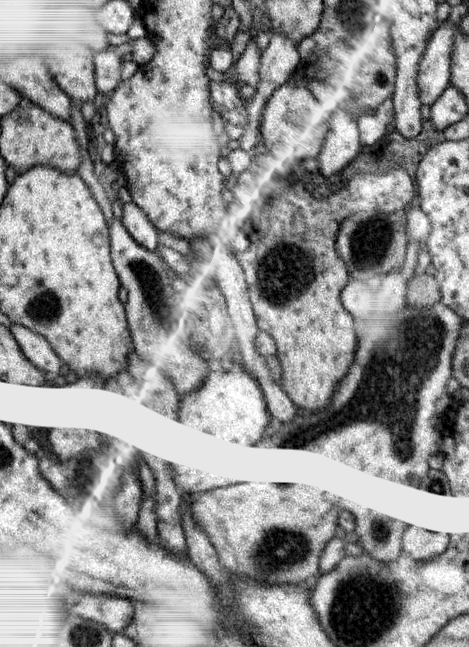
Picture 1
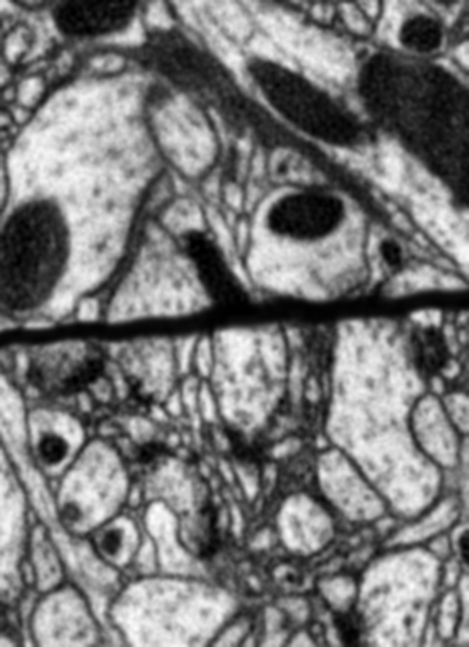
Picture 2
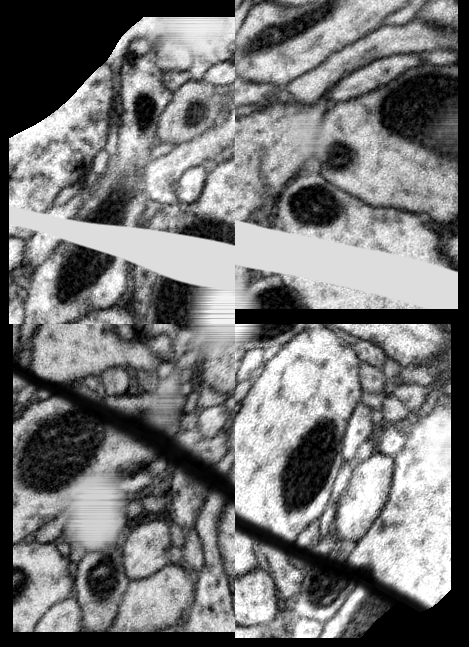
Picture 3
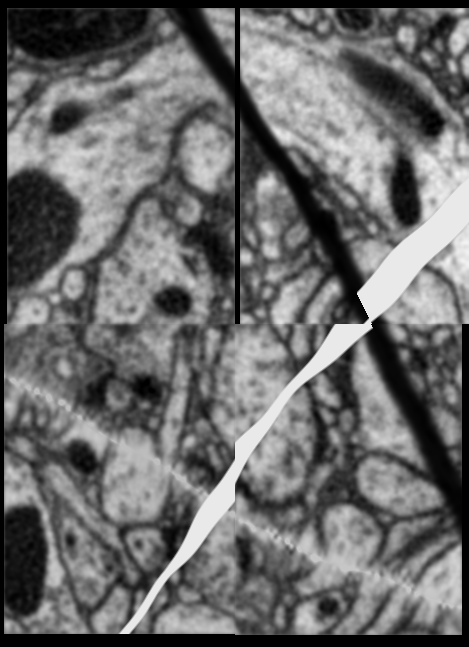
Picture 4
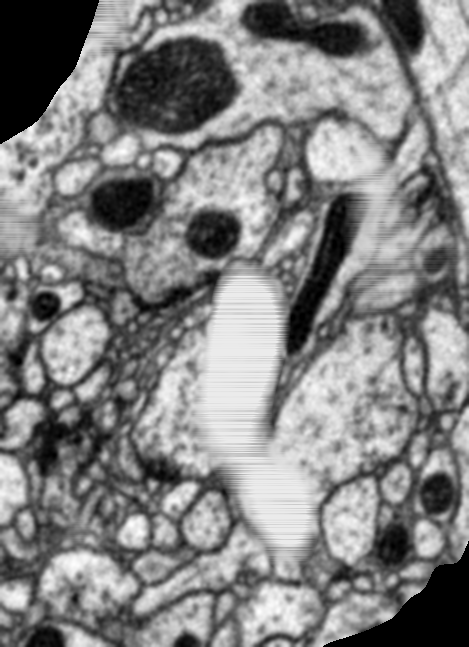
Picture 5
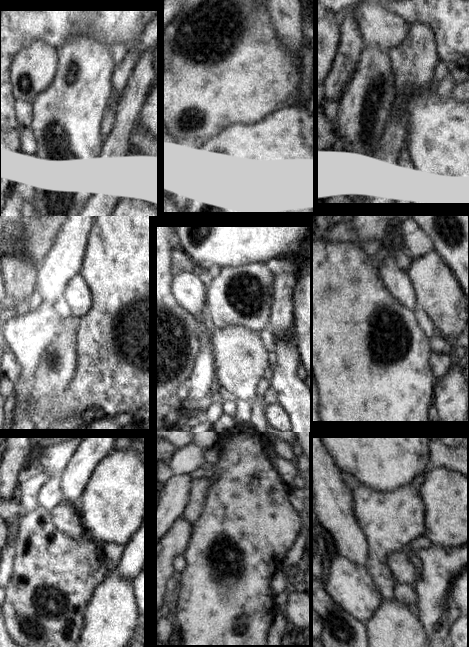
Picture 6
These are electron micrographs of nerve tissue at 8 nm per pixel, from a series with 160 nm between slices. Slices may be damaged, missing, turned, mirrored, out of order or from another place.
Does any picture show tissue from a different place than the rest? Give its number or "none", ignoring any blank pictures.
none

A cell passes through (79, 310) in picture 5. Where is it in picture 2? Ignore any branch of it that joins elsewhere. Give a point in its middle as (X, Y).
(95, 490)

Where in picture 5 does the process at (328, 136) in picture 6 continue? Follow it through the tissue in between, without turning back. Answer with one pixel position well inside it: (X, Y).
(341, 152)

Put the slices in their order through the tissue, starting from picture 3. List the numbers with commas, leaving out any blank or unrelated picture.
3, 6, 1, 5, 4, 2

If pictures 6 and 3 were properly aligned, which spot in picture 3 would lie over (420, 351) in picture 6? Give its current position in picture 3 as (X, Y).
(305, 520)

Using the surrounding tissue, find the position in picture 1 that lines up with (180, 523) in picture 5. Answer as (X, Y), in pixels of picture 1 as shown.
(98, 53)

